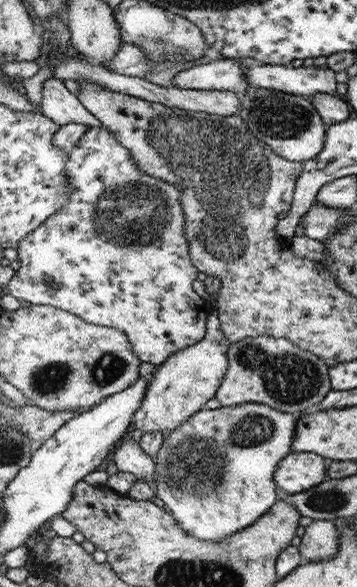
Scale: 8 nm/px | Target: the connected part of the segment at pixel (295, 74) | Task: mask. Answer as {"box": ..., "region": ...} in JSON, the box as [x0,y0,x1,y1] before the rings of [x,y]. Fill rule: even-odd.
{"box":[245,64,338,98],"region":[[[253,64],[245,70],[247,83],[310,98],[313,94],[338,95],[336,77],[328,66],[293,67],[291,64]]]}

